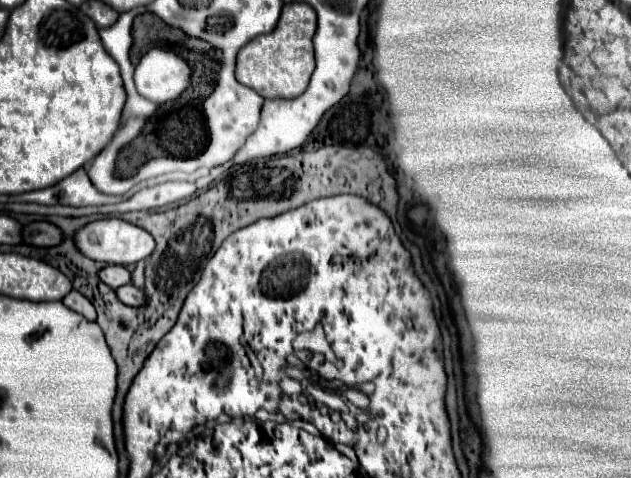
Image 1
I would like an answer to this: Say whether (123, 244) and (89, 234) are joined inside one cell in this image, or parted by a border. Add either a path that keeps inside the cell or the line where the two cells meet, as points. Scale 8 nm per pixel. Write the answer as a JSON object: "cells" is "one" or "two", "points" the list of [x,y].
{"cells":"one","points":[[106,228]]}

